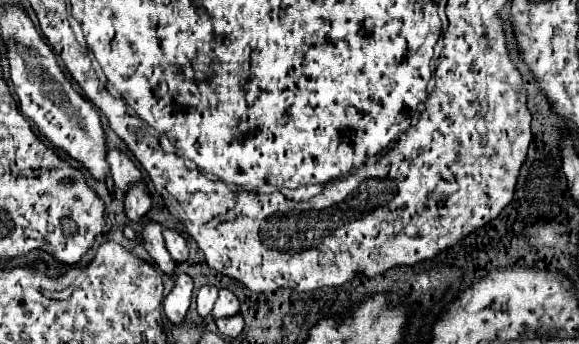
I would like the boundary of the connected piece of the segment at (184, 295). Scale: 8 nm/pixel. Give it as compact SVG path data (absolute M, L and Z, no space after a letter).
M179 273L177 279L175 279L173 291L163 301L163 311L173 325L183 323L183 319L187 315L187 309L189 309L189 303L191 303L191 295L193 295L191 277L187 277L185 273Z

